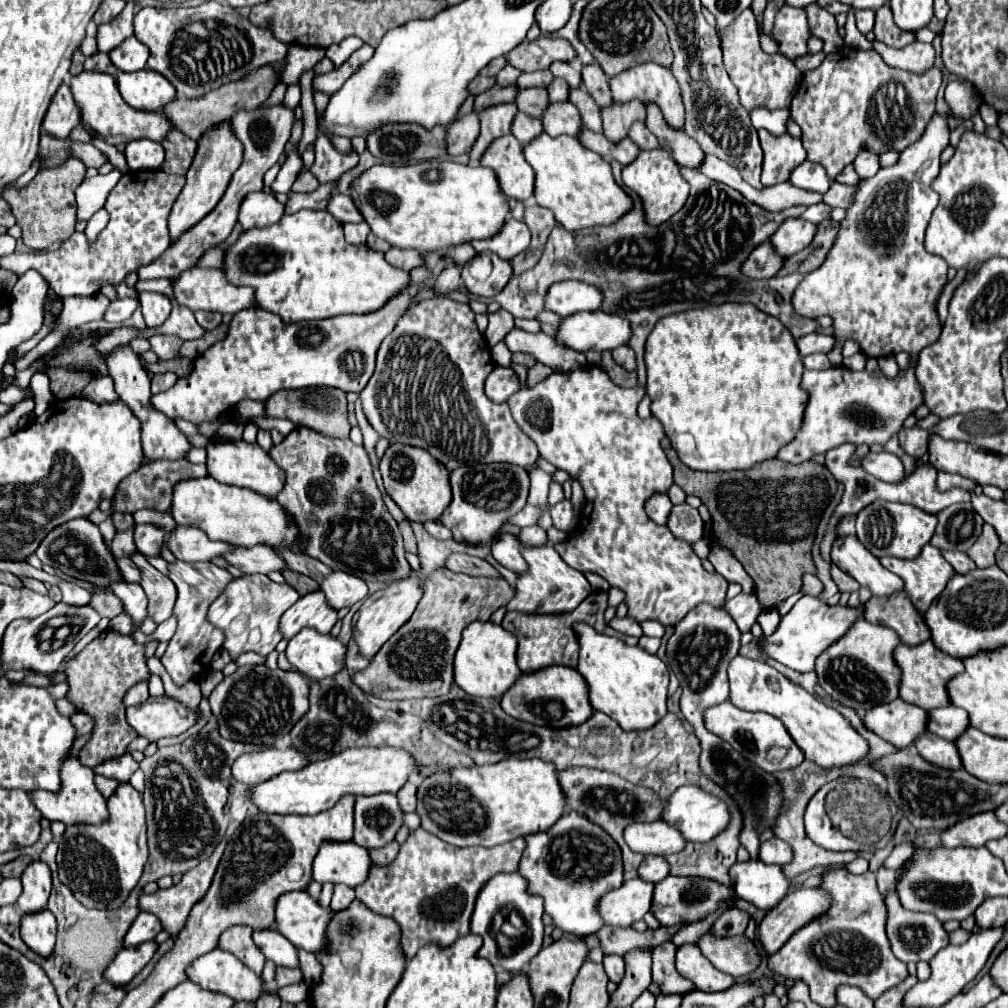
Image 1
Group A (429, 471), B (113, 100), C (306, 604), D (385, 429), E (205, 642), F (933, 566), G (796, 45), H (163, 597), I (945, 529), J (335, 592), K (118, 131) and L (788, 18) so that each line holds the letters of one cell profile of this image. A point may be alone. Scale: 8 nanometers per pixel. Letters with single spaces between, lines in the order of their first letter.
A
B K
C
D
E
F
G L
H
I
J

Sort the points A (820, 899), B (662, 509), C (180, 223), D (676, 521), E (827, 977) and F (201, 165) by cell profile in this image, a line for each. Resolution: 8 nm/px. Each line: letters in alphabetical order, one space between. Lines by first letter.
A
B
C F
D
E

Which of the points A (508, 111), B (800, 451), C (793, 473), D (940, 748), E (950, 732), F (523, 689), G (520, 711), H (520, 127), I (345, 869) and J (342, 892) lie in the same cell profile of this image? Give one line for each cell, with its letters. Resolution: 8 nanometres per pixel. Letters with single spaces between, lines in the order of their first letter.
A
B
C
D
E
F G
H
I
J

